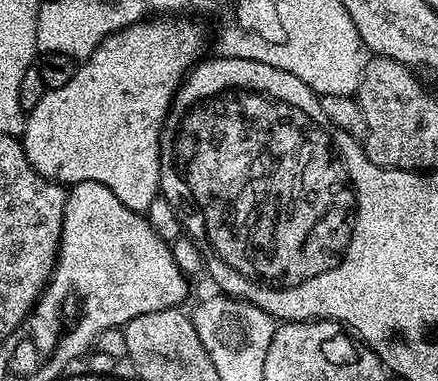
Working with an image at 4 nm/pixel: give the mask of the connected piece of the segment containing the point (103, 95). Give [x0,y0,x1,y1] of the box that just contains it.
[20,18,201,214]

